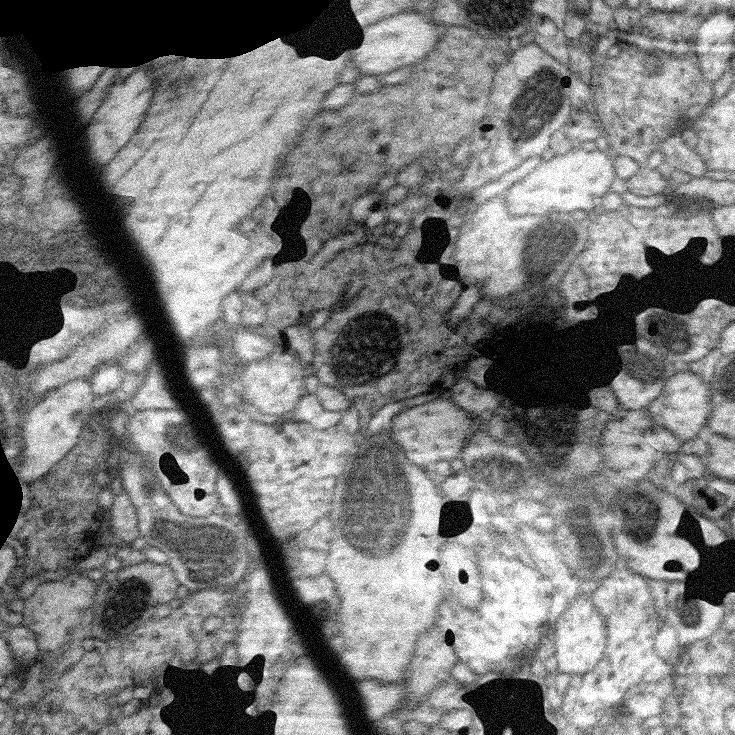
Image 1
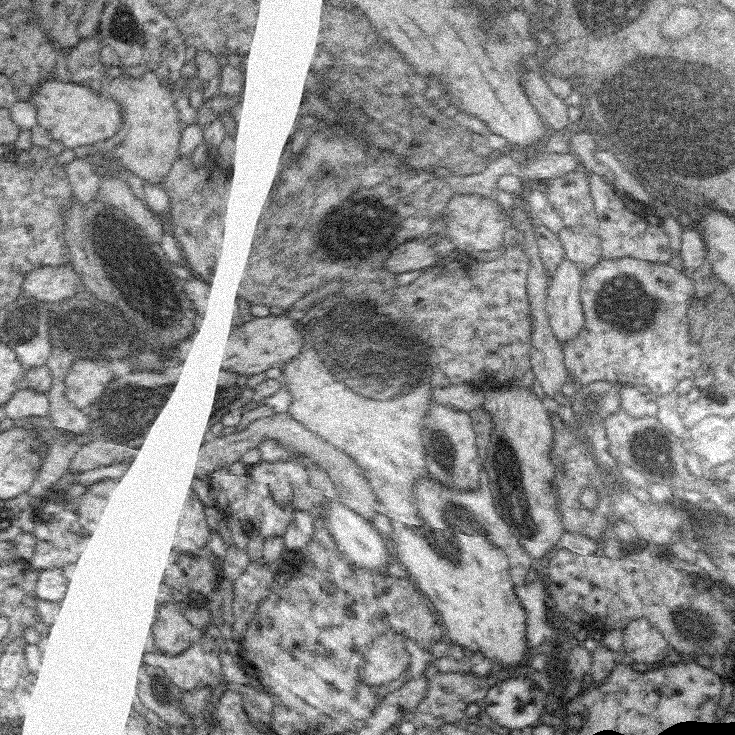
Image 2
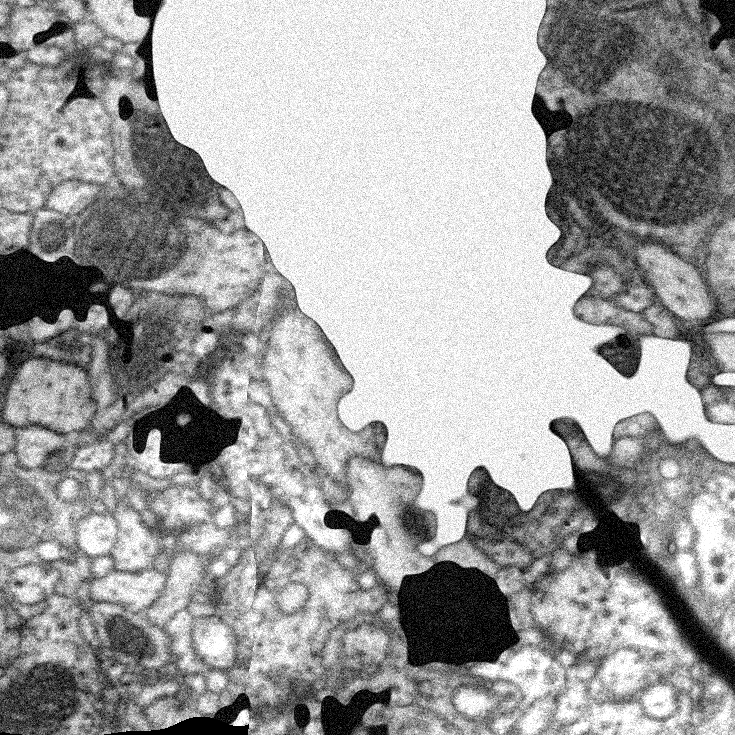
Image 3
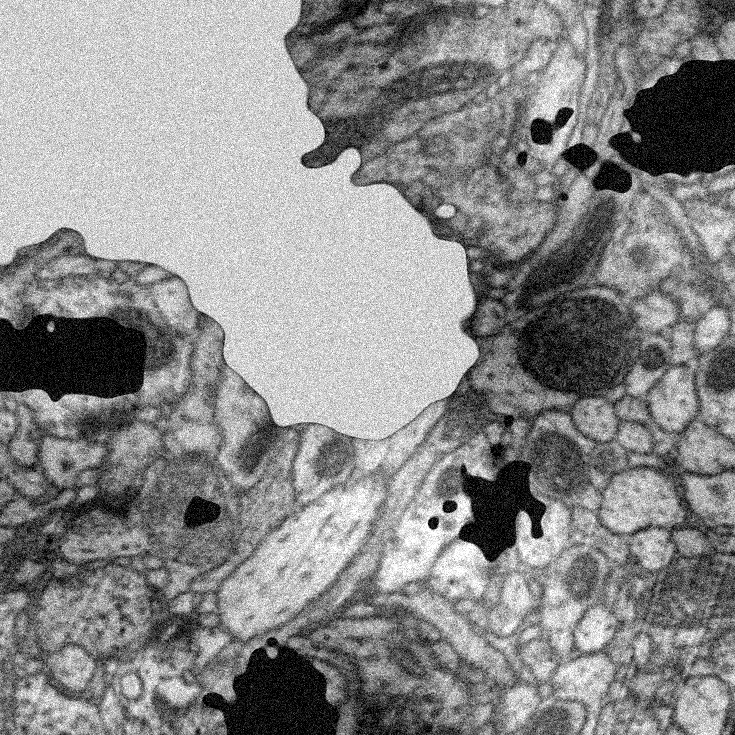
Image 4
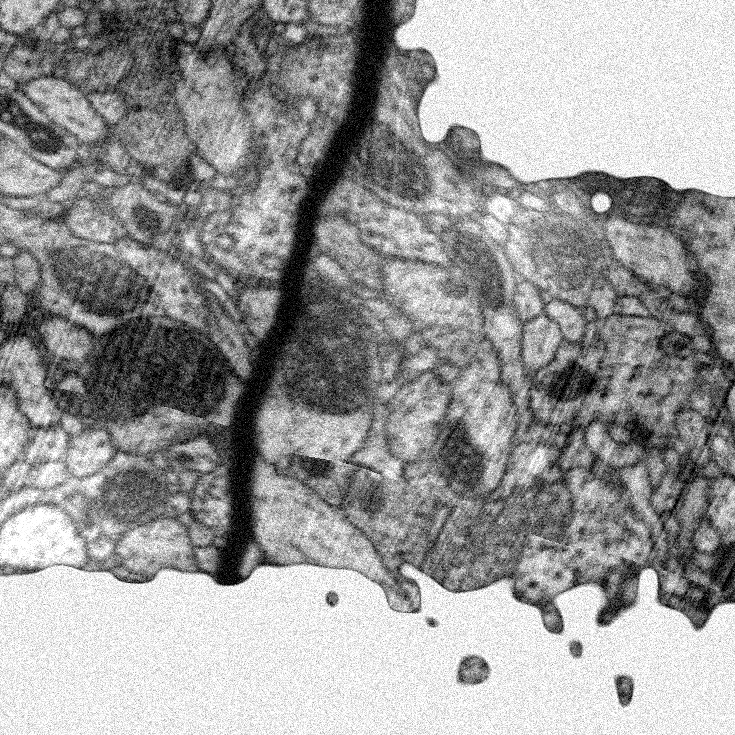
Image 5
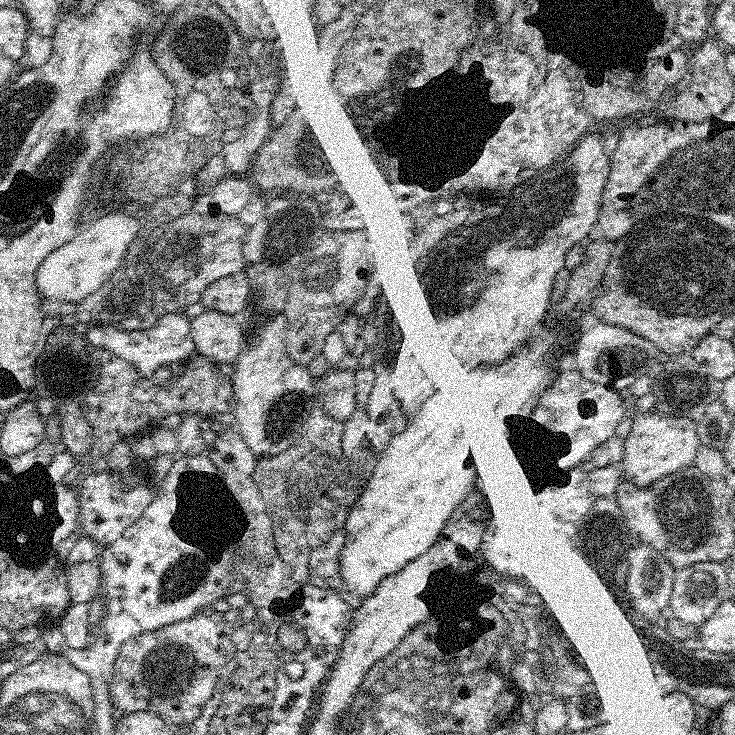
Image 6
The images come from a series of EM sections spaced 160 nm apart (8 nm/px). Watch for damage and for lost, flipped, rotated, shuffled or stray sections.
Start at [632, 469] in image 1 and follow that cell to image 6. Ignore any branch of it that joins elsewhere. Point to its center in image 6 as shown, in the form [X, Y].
[717, 358]

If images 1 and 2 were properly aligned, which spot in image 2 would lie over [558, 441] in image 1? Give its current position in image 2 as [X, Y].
[154, 365]

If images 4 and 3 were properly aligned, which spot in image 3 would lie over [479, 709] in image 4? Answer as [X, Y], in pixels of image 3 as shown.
[221, 599]

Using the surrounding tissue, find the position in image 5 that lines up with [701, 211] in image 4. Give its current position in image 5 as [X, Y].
[41, 234]

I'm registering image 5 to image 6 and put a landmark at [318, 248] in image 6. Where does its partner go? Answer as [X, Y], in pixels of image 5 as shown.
[439, 258]

